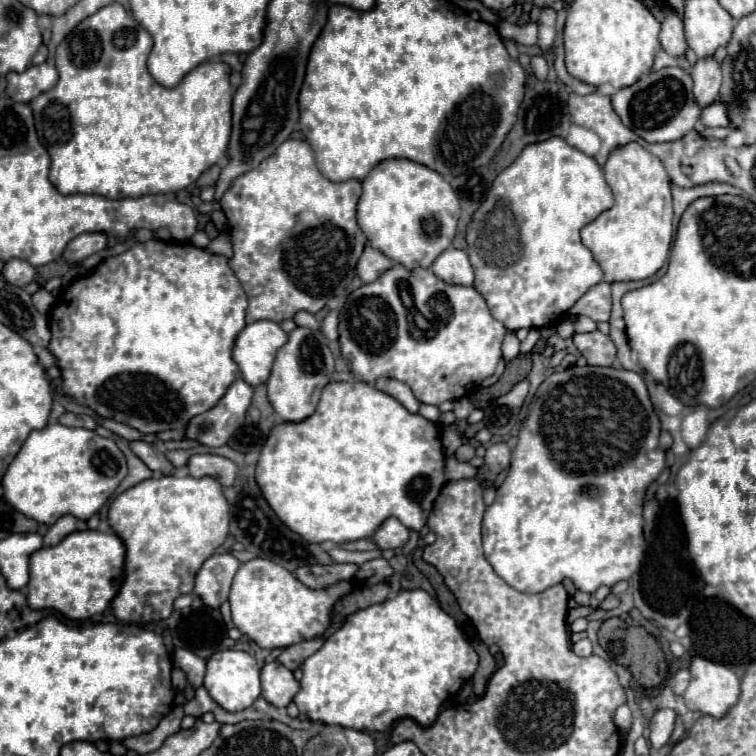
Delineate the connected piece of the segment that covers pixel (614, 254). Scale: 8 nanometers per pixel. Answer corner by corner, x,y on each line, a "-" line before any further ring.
639,143
615,147
603,165
605,181
613,189
615,205
581,229
583,243
605,271
605,281
633,281
655,275
669,257
673,239
671,179
663,163

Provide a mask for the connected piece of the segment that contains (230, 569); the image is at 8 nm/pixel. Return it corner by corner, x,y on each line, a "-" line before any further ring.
231,553
211,555
195,577
195,595
203,599
205,605
217,609
227,601
231,581
239,569
239,561

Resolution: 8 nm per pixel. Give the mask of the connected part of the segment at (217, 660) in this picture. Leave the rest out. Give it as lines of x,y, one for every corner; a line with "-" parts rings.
223,649
209,657
207,671
203,679
203,687
209,691
213,701
223,707
225,711
243,711
255,703
255,699
261,695
261,681
259,681
261,667
253,655
239,649

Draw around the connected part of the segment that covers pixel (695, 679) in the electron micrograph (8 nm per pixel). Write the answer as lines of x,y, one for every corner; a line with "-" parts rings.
693,657
689,665
691,681
683,693
685,705
713,717
723,717
739,699
739,677
725,665

